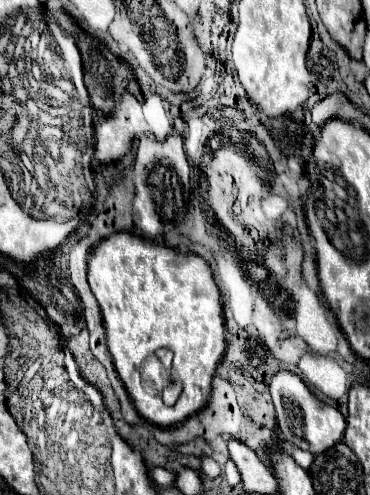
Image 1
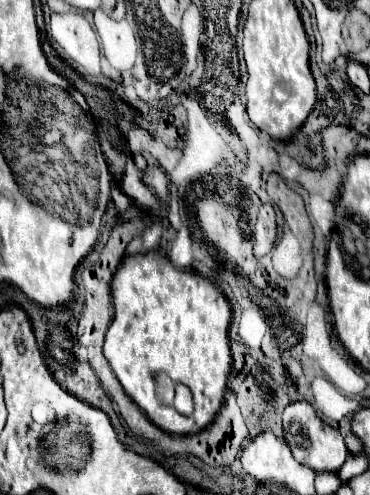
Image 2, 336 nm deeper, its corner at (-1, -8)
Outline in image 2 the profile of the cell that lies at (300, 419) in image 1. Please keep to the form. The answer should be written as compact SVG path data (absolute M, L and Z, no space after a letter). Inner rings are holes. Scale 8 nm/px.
M305 400L301 402L291 402L285 410L283 410L283 428L285 428L285 440L291 448L291 454L297 462L301 462L303 466L311 468L313 472L337 472L347 456L349 450L343 442L343 436L339 434L339 430L327 426L313 410L313 406Z

